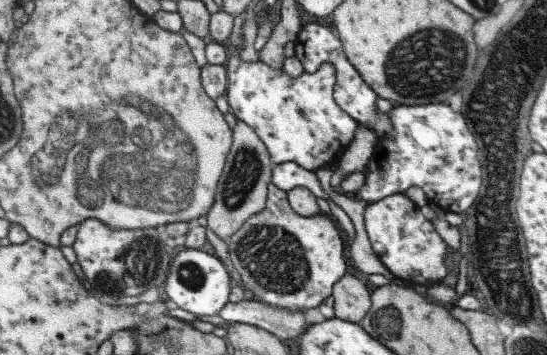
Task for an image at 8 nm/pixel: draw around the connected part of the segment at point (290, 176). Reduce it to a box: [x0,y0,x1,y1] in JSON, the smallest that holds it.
[271,161,328,200]

